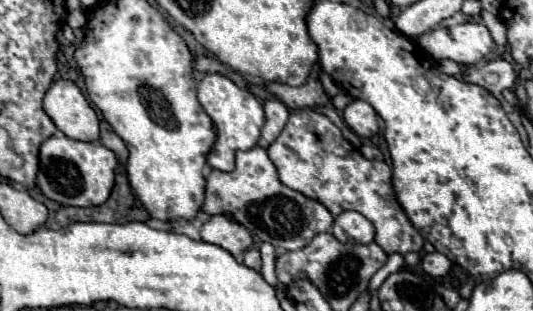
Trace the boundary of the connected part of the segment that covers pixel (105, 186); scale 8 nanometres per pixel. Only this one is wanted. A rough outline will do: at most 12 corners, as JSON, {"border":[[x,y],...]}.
{"border":[[51,136],[37,186],[63,206],[101,206],[115,154]]}

